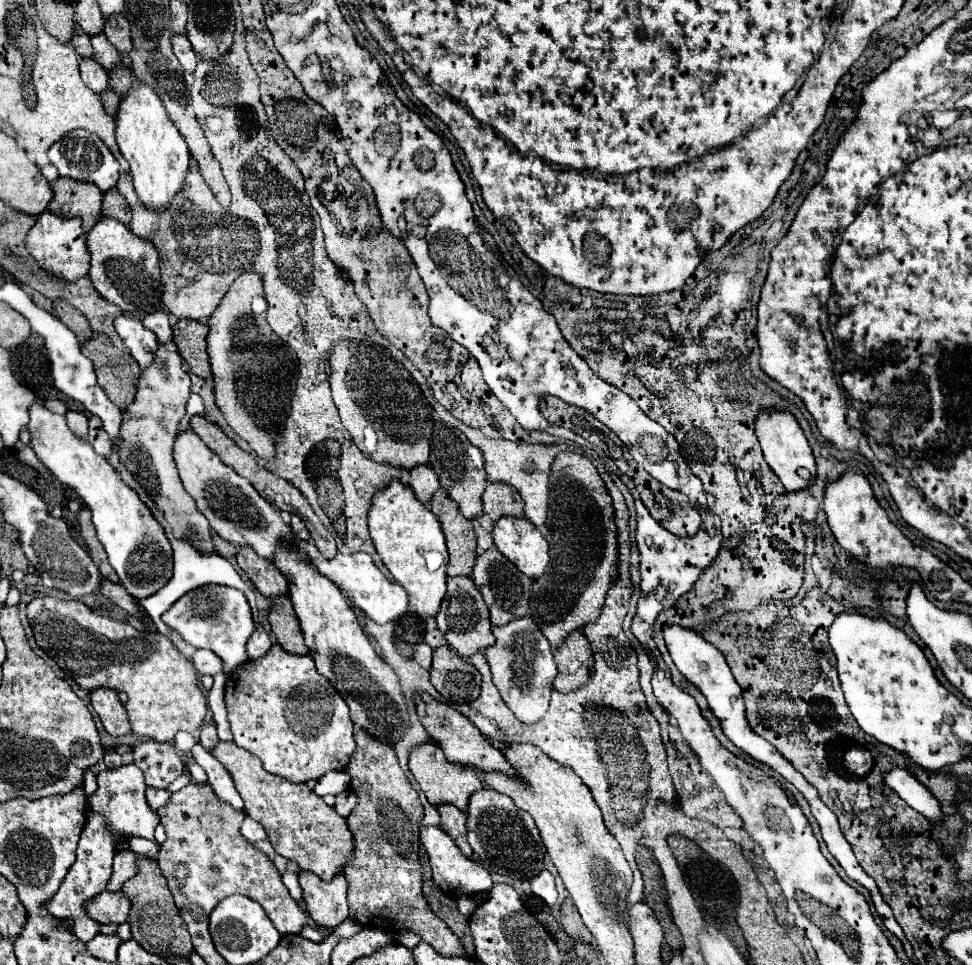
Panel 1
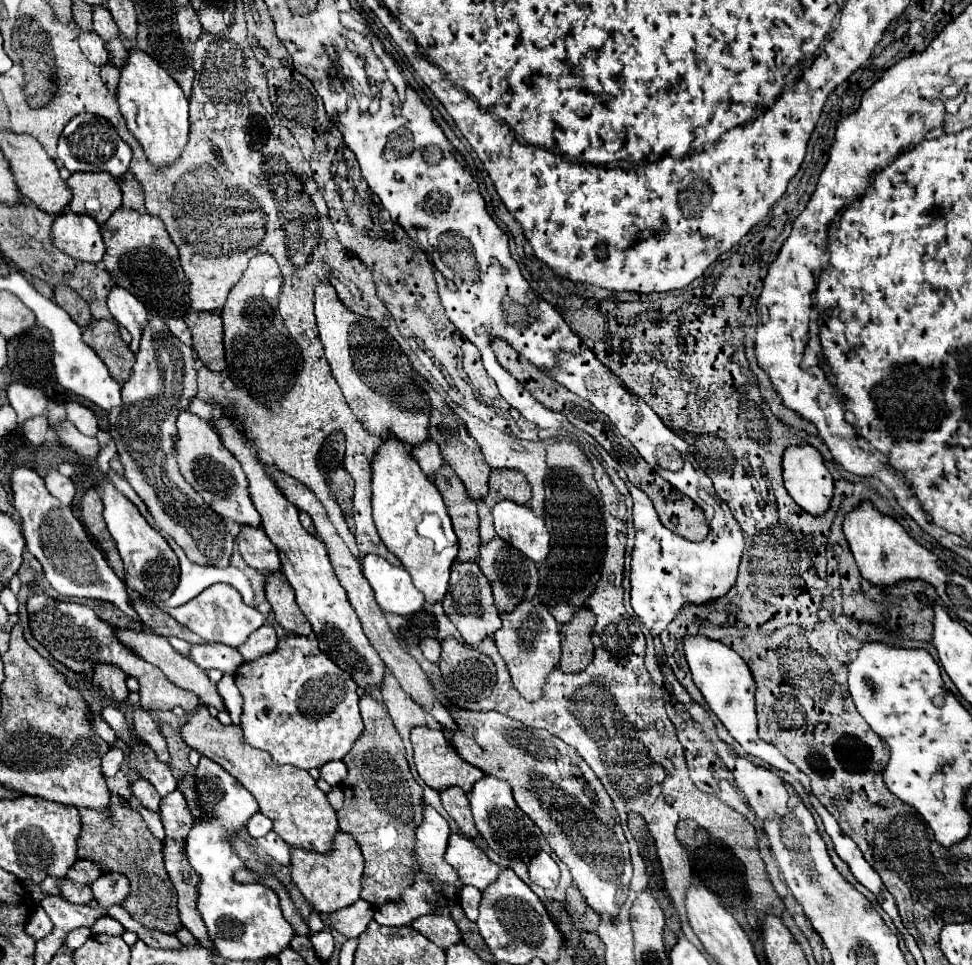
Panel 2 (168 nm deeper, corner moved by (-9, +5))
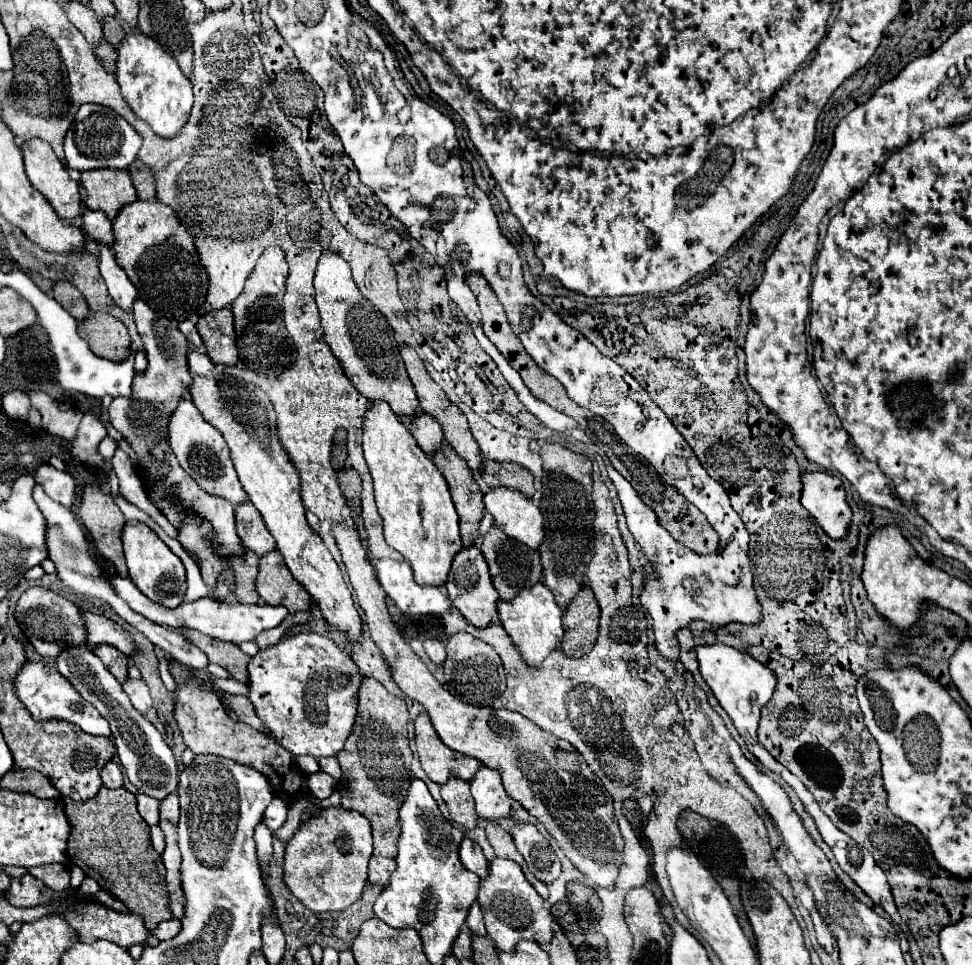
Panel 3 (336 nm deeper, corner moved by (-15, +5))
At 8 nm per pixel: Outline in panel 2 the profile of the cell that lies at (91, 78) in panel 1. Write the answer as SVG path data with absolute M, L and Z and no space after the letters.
M81 30L79 32L79 46L83 50L83 54L89 58L89 62L93 62L95 66L103 66L109 62L109 54L105 50L105 44L101 42L101 38L93 32L93 30Z

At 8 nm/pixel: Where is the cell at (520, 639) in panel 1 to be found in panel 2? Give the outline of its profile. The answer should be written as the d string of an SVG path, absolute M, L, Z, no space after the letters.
M537 598L525 600L513 612L501 614L501 622L503 626L493 634L493 638L503 660L507 662L513 684L521 692L521 696L527 698L529 702L539 700L547 674L555 666L559 666L559 656L561 656L559 624L553 620L549 610Z

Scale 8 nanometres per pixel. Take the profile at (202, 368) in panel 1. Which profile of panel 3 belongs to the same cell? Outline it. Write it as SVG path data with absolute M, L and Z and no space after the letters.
M229 308L207 312L199 318L197 330L205 342L207 356L213 364L235 366L239 360L233 332L233 312Z

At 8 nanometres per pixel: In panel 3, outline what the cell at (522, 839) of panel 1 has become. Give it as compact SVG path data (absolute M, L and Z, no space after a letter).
M481 766L481 770L471 780L471 794L475 798L475 810L479 818L485 818L493 824L501 824L501 820L511 820L513 800L505 792L497 770Z

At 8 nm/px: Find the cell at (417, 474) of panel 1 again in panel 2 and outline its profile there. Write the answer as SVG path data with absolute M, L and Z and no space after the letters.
M425 440L425 442L417 444L417 446L413 446L411 454L413 454L413 458L417 460L417 464L421 466L421 470L423 470L429 478L433 478L433 474L443 466L443 458L441 458L439 446L433 444L431 440Z

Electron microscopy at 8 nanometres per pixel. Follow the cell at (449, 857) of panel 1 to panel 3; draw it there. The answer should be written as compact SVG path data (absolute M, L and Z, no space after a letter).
M463 838L461 846L459 846L459 858L461 858L461 864L475 872L479 878L487 878L489 876L489 860L483 856L481 852L481 846L469 838Z

